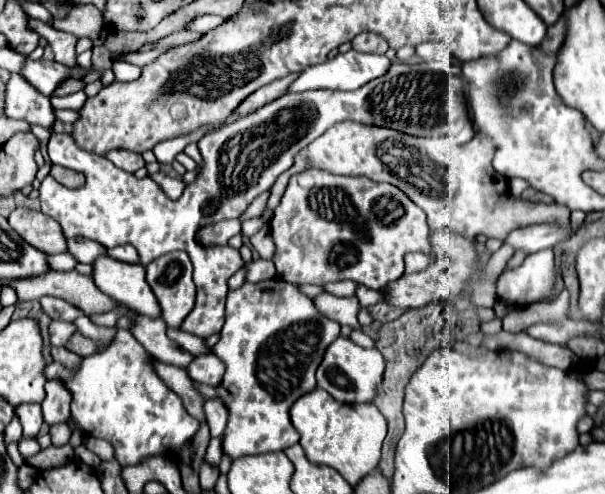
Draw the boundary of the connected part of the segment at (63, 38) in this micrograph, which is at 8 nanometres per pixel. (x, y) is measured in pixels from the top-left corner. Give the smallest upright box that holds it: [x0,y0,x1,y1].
[28,17,76,66]

